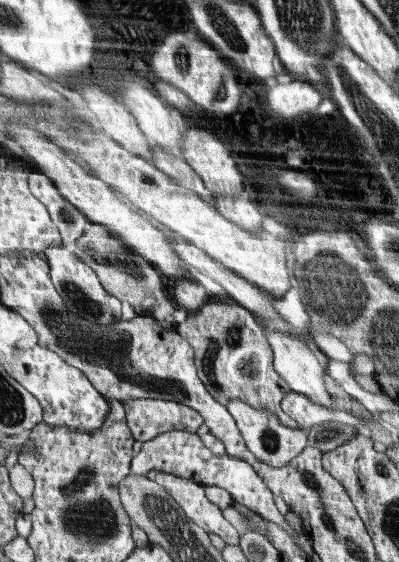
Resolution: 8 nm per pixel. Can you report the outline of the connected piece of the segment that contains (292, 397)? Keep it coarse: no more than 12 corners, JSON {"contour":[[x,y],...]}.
{"contour":[[289,391],[279,406],[299,429],[341,421],[366,433],[351,412],[329,410],[301,393]]}

